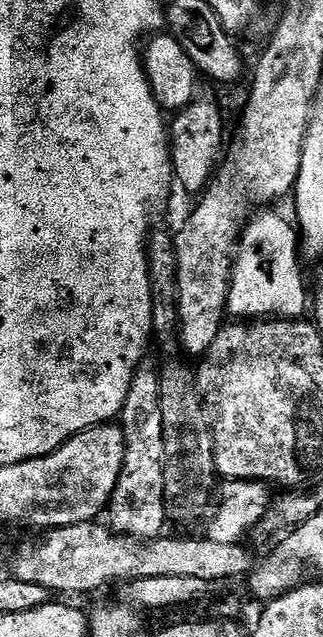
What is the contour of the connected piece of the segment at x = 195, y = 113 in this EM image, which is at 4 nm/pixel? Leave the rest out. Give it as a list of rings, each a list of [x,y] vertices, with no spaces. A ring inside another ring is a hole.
[[[194,97],[193,101],[184,110],[176,111],[174,118],[177,119],[174,122],[172,119],[171,125],[167,130],[167,137],[170,144],[169,156],[173,164],[173,177],[176,185],[178,187],[182,186],[189,194],[198,193],[197,195],[200,195],[208,187],[211,179],[214,177],[215,171],[219,166],[219,151],[227,140],[227,134],[225,138],[225,124],[221,120],[220,108],[211,99],[201,97]]]

